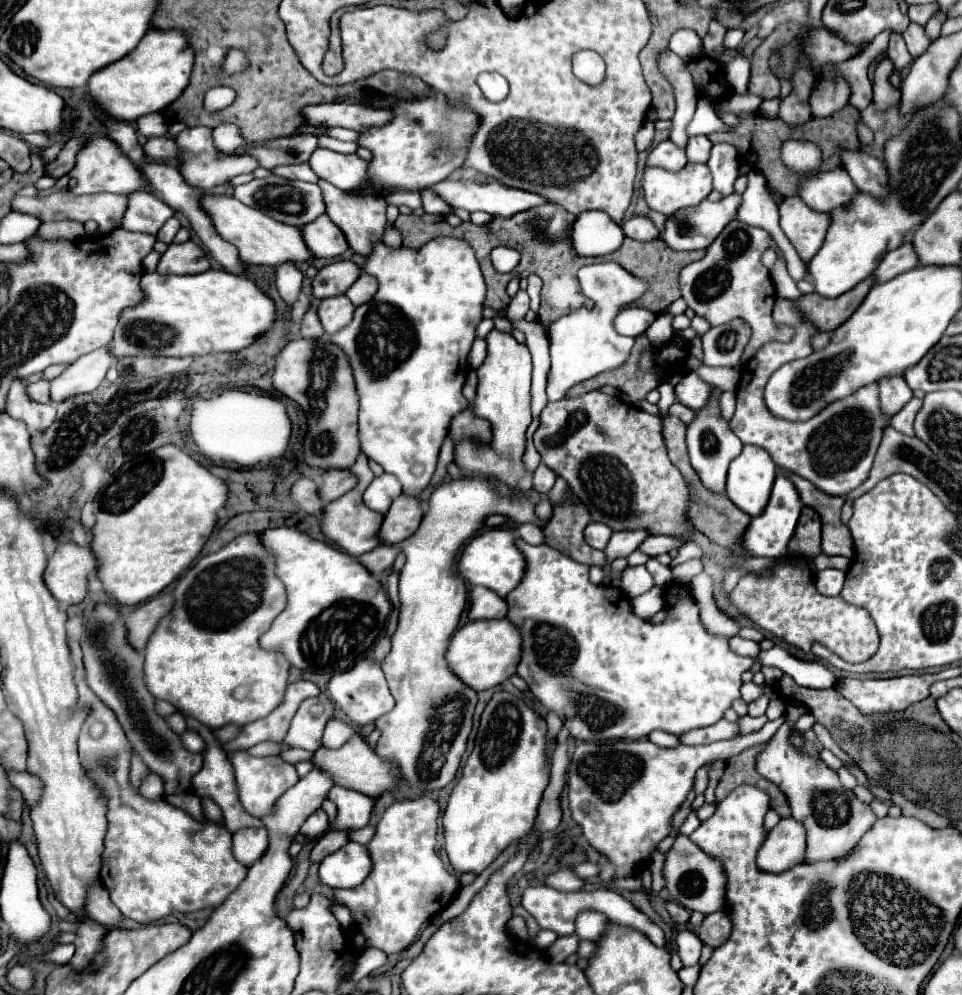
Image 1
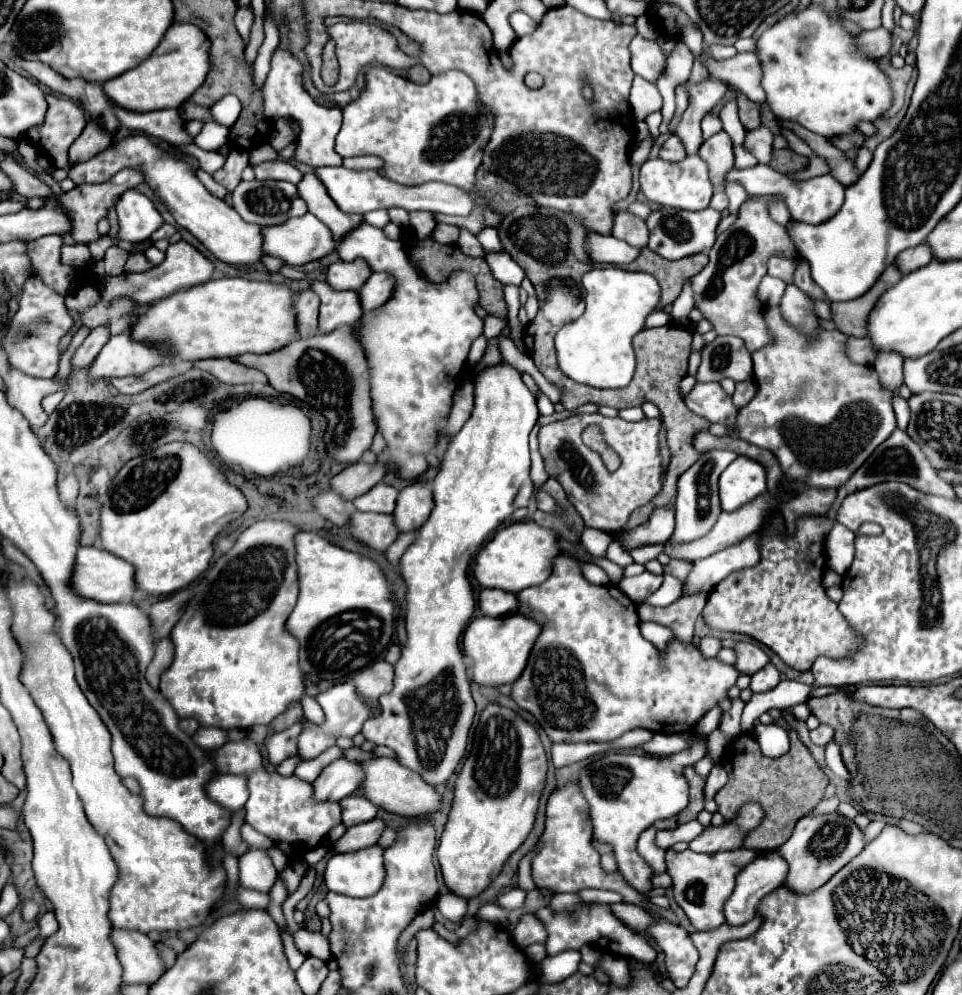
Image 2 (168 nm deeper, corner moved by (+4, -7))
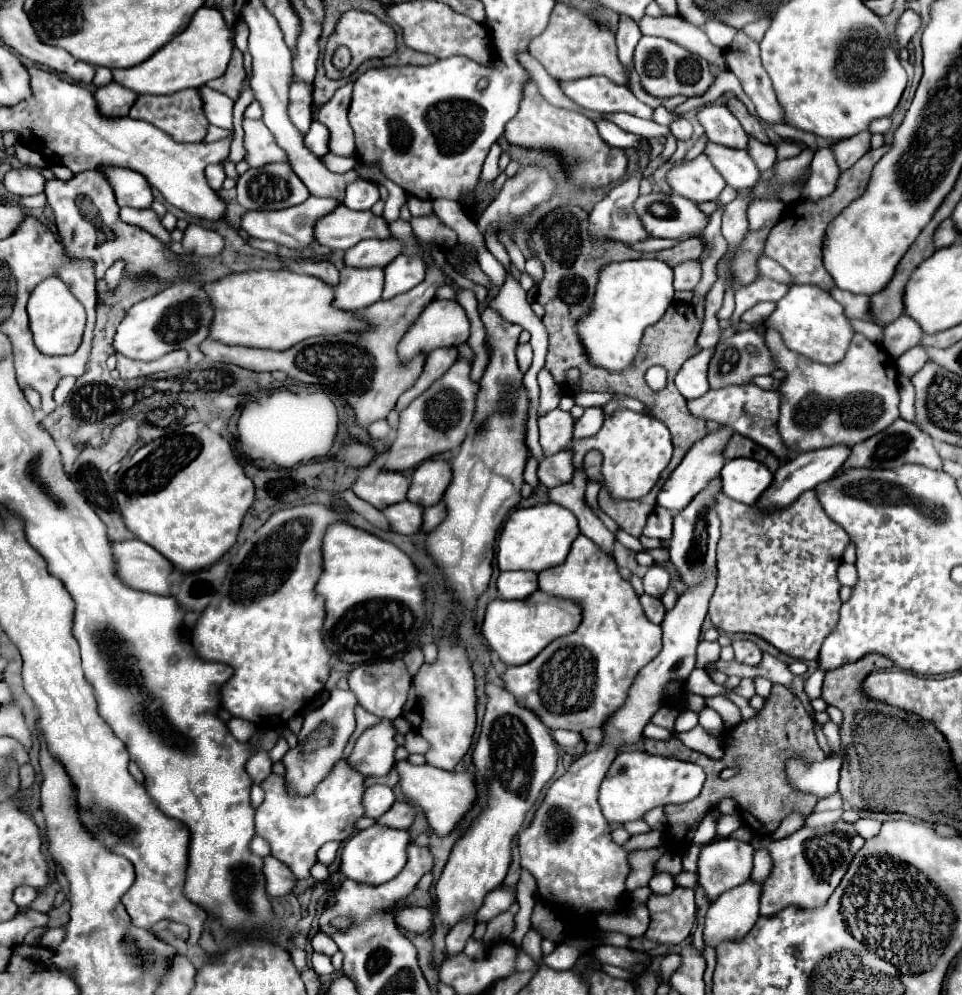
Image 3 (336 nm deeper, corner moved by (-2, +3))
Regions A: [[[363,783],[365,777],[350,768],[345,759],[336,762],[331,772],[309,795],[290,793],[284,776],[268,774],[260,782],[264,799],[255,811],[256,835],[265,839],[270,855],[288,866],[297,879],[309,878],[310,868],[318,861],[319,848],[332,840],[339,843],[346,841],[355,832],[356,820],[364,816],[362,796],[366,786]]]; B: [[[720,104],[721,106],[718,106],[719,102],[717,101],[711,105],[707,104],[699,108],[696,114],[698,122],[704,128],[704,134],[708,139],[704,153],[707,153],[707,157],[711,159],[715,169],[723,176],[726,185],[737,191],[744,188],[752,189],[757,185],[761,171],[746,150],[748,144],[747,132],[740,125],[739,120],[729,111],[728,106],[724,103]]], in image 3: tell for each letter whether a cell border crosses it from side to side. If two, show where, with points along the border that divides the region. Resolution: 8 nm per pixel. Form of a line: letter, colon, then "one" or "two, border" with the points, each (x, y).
A: one
B: two, border (708, 142), (713, 141), (727, 147), (745, 149)

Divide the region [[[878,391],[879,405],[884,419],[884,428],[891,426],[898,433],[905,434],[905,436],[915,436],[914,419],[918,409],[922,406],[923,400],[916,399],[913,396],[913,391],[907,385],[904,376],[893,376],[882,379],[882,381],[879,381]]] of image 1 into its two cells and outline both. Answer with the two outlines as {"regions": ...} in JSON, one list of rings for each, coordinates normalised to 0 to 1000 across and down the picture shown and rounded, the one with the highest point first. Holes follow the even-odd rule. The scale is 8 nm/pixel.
{"regions":[[[[940,378],[917,381],[913,386],[914,407],[919,421],[919,430],[925,428],[926,420],[939,411],[949,399],[949,393],[943,387]]],[[[949,398],[945,405],[941,406],[939,411],[926,420],[925,428],[931,431],[933,435],[941,436],[941,438],[951,438],[950,421],[958,405],[959,402],[952,401],[951,398]]]]}

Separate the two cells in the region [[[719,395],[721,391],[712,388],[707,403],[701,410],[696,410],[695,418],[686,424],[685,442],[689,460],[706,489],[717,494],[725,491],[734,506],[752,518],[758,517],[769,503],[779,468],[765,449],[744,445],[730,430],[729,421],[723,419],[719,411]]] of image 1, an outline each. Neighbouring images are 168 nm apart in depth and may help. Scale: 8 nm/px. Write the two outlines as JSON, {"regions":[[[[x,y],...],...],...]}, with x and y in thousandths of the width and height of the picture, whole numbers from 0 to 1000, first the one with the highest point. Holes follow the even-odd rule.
{"regions":[[[[740,390],[736,403],[729,412],[723,412],[722,420],[713,426],[713,449],[717,465],[728,479],[734,491],[738,491],[745,496],[755,492],[755,477],[758,466],[767,459],[772,452],[773,446],[762,432],[759,432],[758,423],[749,419],[747,410],[747,397],[749,393]]],[[[773,447],[770,456],[758,466],[755,477],[755,497],[767,512],[782,521],[788,520],[799,506],[808,474],[810,470],[795,451],[790,451],[786,447]]]]}

